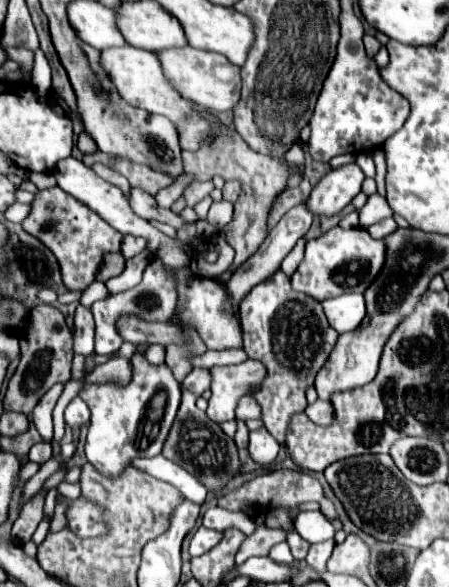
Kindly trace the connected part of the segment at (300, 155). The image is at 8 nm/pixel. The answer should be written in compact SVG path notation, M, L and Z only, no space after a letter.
M297 141L287 153L285 153L285 159L289 159L291 163L299 163L303 165L303 159L305 159L305 151L303 151L303 143Z

